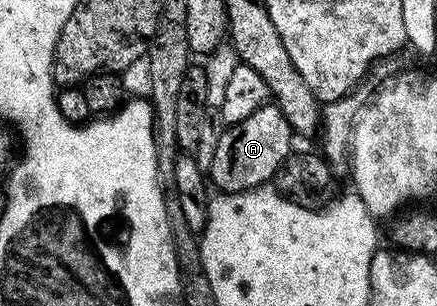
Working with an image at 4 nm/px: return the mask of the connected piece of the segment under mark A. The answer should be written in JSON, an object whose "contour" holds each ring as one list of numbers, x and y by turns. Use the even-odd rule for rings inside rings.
{"contour":[[269,101,263,107,254,109,254,113,250,113,250,117,246,117,241,123,225,126,221,130,210,172,211,186,220,187,216,189,221,192,231,193,271,184,293,150,292,139,294,140,292,126,288,124,286,117,282,117,282,109,275,102]]}

